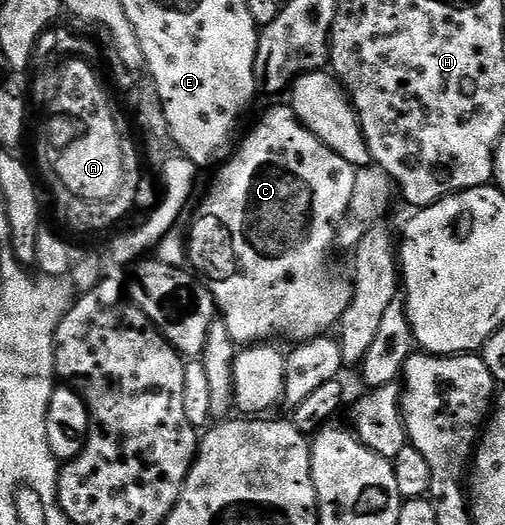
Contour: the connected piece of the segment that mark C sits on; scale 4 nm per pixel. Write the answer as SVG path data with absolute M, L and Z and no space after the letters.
M287 104L276 105L252 130L248 138L235 146L234 152L219 166L220 174L208 193L208 198L200 205L200 214L192 221L191 231L187 234L187 260L191 268L206 282L208 290L216 299L216 308L219 316L226 323L230 335L236 340L237 346L247 347L257 343L268 343L272 337L289 337L292 343L303 343L312 341L315 337L323 337L329 331L335 330L340 324L346 307L350 307L352 298L351 280L339 277L334 270L328 266L328 248L336 245L336 228L346 215L346 207L350 207L350 195L354 195L354 175L357 168L346 159L336 154L334 150L316 137L296 117L295 111Z

